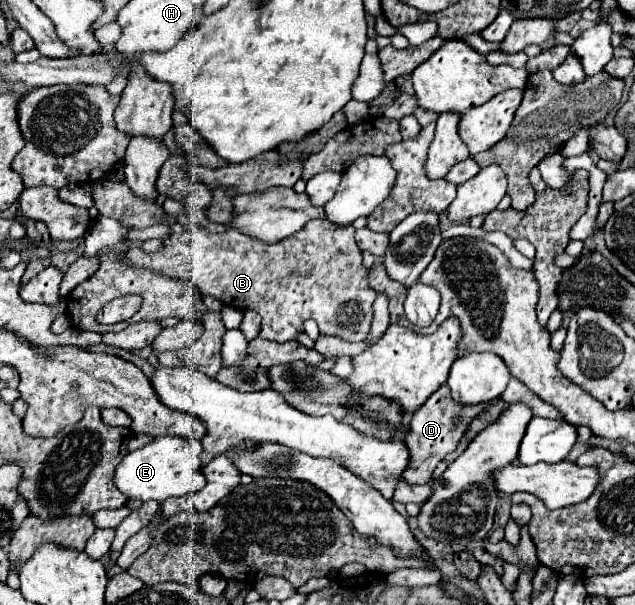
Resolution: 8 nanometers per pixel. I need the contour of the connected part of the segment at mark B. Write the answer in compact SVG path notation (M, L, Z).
M322 218L310 220L300 232L276 244L254 242L244 234L238 234L238 230L214 234L206 228L192 226L180 234L170 234L164 238L162 248L156 252L146 254L138 246L126 252L126 260L132 264L190 280L202 290L202 294L210 294L226 306L234 306L238 310L256 310L262 316L260 336L280 344L296 340L298 334L304 332L306 320L314 320L320 328L320 334L326 336L336 336L346 342L362 342L366 338L372 322L372 304L376 300L376 292L368 286L368 270L362 266L362 262L354 262L354 258L362 258L362 254L358 254L358 246L354 246L354 226L334 226Z

